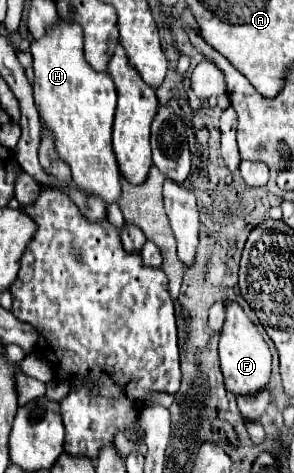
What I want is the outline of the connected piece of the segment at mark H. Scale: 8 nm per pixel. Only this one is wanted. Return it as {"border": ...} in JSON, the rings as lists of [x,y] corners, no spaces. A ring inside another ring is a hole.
{"border":[[[60,23],[50,27],[46,37],[32,41],[34,57],[34,103],[46,131],[54,135],[54,151],[70,165],[72,179],[88,197],[100,197],[106,205],[122,195],[120,167],[112,151],[112,123],[116,111],[116,89],[108,73],[88,69],[82,51],[82,29]]]}

